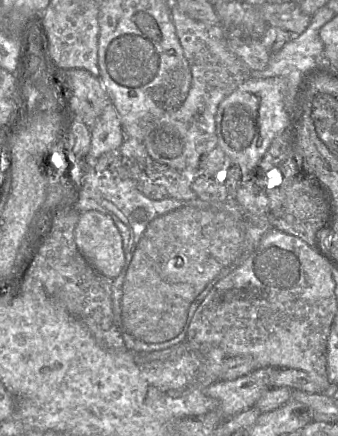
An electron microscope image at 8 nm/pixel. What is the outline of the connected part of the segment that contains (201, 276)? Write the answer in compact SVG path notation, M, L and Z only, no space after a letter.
M88 164L84 175L82 175L80 195L74 208L80 213L97 210L110 215L121 234L125 252L125 264L121 272L112 279L113 321L126 347L132 352L152 352L184 343L193 314L211 288L220 279L239 267L256 249L262 237L268 231L274 229L268 218L268 212L264 215L253 214L243 208L236 199L228 198L223 202L207 202L199 198L192 200L178 200L171 197L151 199L139 190L135 178L122 178L118 175L116 169L107 169L102 172L97 172L93 166Z

